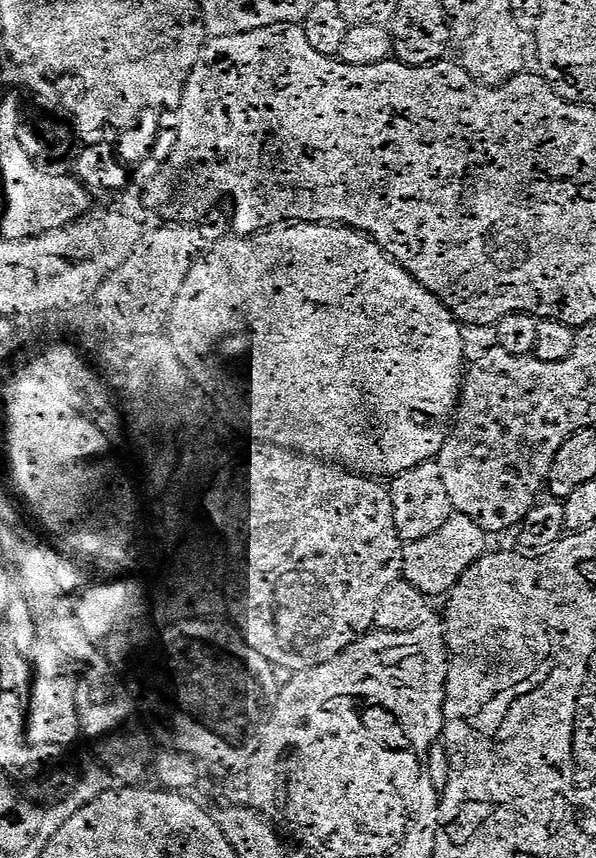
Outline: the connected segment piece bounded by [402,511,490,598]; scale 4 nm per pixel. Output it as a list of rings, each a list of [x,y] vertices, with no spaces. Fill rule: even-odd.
[[[453,511],[452,516],[446,518],[446,526],[434,530],[430,538],[405,543],[403,579],[410,581],[429,598],[440,595],[443,597],[451,592],[453,586],[462,578],[462,574],[466,574],[468,567],[485,555],[489,547],[488,540],[489,533],[484,532],[478,522],[470,522],[466,514]]]

